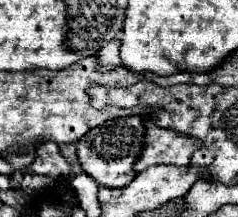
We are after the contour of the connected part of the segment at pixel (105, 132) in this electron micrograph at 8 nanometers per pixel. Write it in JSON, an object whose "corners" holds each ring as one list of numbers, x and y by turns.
{"corners":[[138,115,106,121,106,125,100,125,100,127,90,129,90,131,78,141,78,145,76,145,76,149,78,149,78,161,80,161,82,169,84,169,92,179,96,179,98,185,102,185,102,187,112,187,112,189,126,187,126,185,130,185,130,181,134,181,134,177,136,177,134,161,138,161,138,155,142,155,144,137,146,137,144,119,138,117]]}

